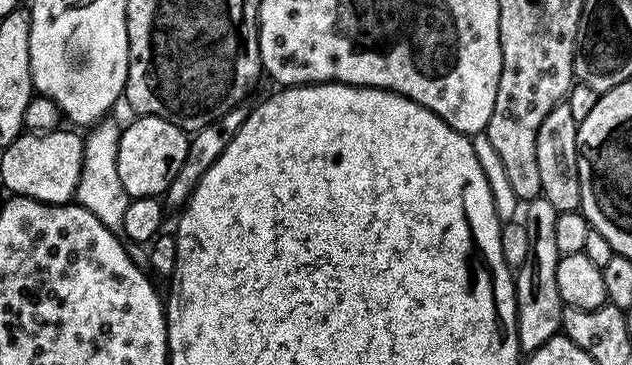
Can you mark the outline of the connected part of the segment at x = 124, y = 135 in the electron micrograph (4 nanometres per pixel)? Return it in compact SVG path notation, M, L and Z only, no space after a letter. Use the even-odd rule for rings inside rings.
M143 114L133 120L135 122L126 126L119 136L116 169L130 198L158 198L165 195L168 184L172 184L176 172L180 172L180 164L184 164L184 156L188 156L190 139L187 131L154 114Z

